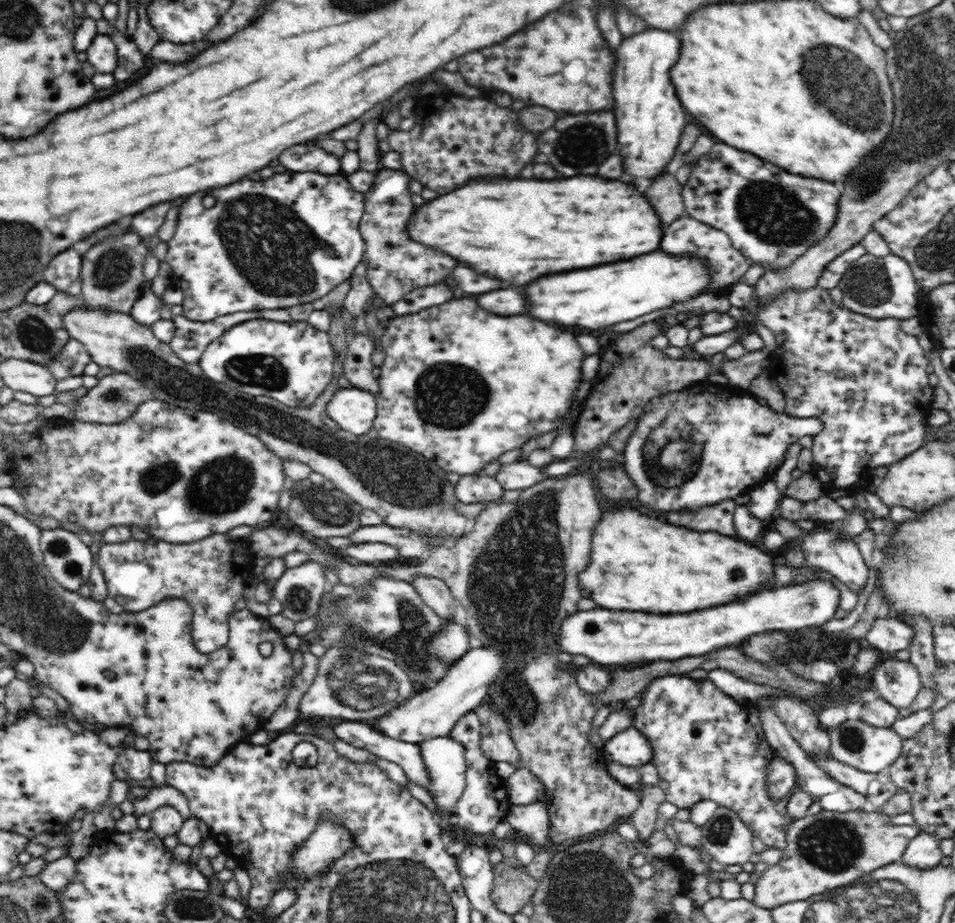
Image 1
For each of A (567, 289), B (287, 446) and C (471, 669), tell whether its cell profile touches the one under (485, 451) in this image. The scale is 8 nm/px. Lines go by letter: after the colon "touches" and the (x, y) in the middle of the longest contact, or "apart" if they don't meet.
A: touches (545, 322)
B: touches (414, 451)
C: apart

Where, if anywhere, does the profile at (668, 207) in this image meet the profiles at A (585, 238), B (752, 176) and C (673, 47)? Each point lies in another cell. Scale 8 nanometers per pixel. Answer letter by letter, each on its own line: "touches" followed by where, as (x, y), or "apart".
A: touches (653, 207)
B: touches (683, 201)
C: touches (660, 174)

